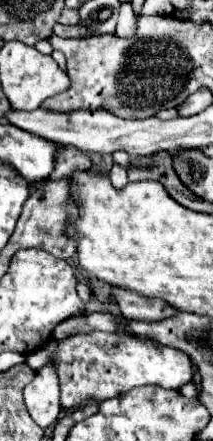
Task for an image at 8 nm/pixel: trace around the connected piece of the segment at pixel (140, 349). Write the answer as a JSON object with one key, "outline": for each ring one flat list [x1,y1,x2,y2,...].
{"outline":[[89,332,89,334,75,334,63,340,63,344,59,346,59,342,51,340,47,342,41,350,35,350,33,354,27,354,27,364,33,370,39,370,41,366,45,366,51,358,55,358,57,362,57,370,59,370,59,384,61,384,61,408,63,410,73,410,79,408,83,404,87,404,89,400,107,400,113,398,121,392,127,392,131,388,137,386,147,386,147,384,155,384,155,386,163,386,163,388,181,388,183,384,187,384,193,378,193,370,191,370,191,362,189,356,173,346,163,346,157,340,151,338,141,338,135,336,131,332,115,332,115,334,107,334,107,332]]}

